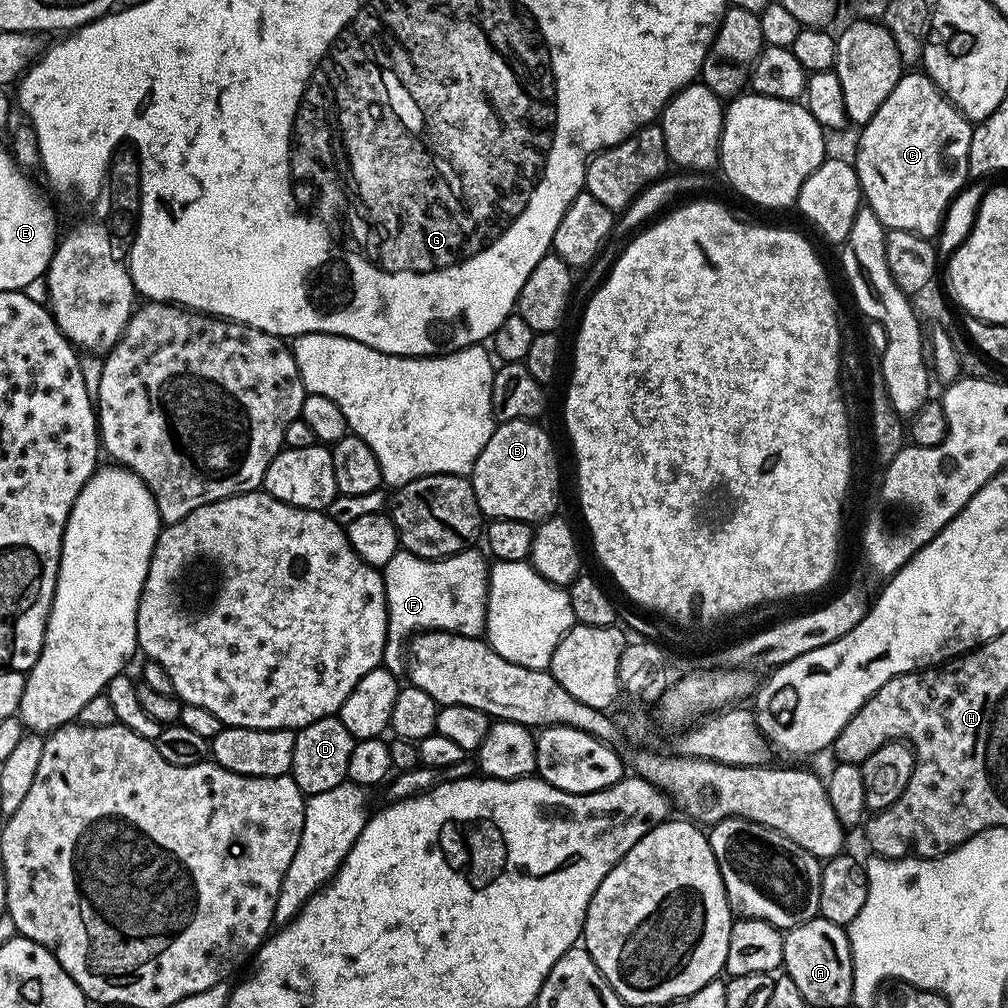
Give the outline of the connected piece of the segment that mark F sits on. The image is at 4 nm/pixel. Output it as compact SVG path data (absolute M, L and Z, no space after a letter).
M401 550L386 562L382 575L388 603L388 641L383 667L397 674L405 671L405 645L417 632L457 632L460 636L477 638L485 635L490 564L483 551L476 551L459 552L443 560L423 560Z

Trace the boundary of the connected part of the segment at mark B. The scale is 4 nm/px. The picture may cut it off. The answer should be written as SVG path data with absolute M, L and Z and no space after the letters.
M506 420L497 423L490 434L490 442L486 442L486 446L482 446L482 454L478 454L478 462L474 462L470 479L474 486L474 494L478 498L478 506L485 517L493 520L526 520L529 522L539 522L548 519L549 516L557 511L556 503L560 500L560 468L556 465L556 452L552 449L551 438L538 425L539 423L531 420Z

